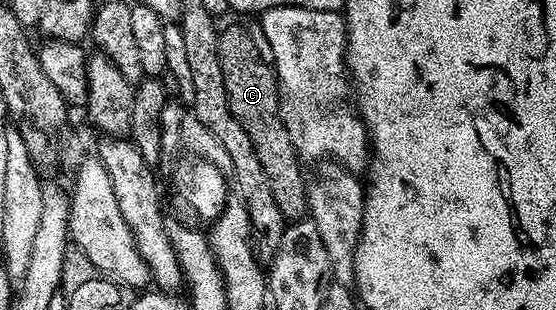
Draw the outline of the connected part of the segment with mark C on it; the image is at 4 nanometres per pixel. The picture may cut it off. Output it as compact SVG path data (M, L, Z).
M241 25L219 28L217 54L221 58L221 74L225 74L229 110L233 110L233 118L241 122L241 130L249 134L249 142L253 142L253 150L257 150L257 162L261 162L261 170L265 170L277 210L283 215L284 221L294 222L308 215L308 181L303 180L303 172L299 169L300 159L292 146L287 127L283 125L283 117L279 115L279 81L275 79L275 69L265 59L261 48L260 52L254 38Z

